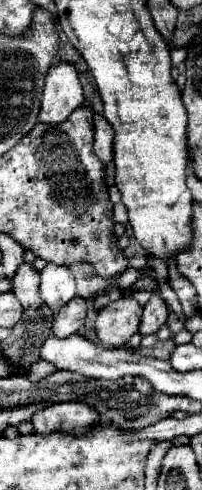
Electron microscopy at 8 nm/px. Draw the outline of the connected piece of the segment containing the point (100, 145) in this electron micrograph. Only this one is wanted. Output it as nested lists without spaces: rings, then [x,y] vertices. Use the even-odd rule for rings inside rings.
[[[94,111],[94,153],[104,161],[112,161],[112,141],[114,141],[114,131],[110,123],[104,119],[104,115]]]

